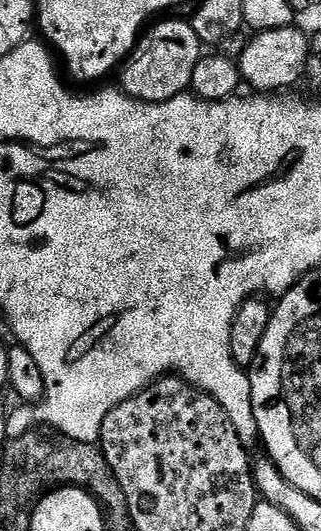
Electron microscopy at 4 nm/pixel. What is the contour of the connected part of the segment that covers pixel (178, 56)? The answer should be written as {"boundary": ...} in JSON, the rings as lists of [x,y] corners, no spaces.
{"boundary":[[[192,21],[161,22],[149,35],[140,39],[131,57],[120,67],[120,89],[135,100],[166,102],[192,87],[195,64],[203,57],[203,44],[195,36]]]}

